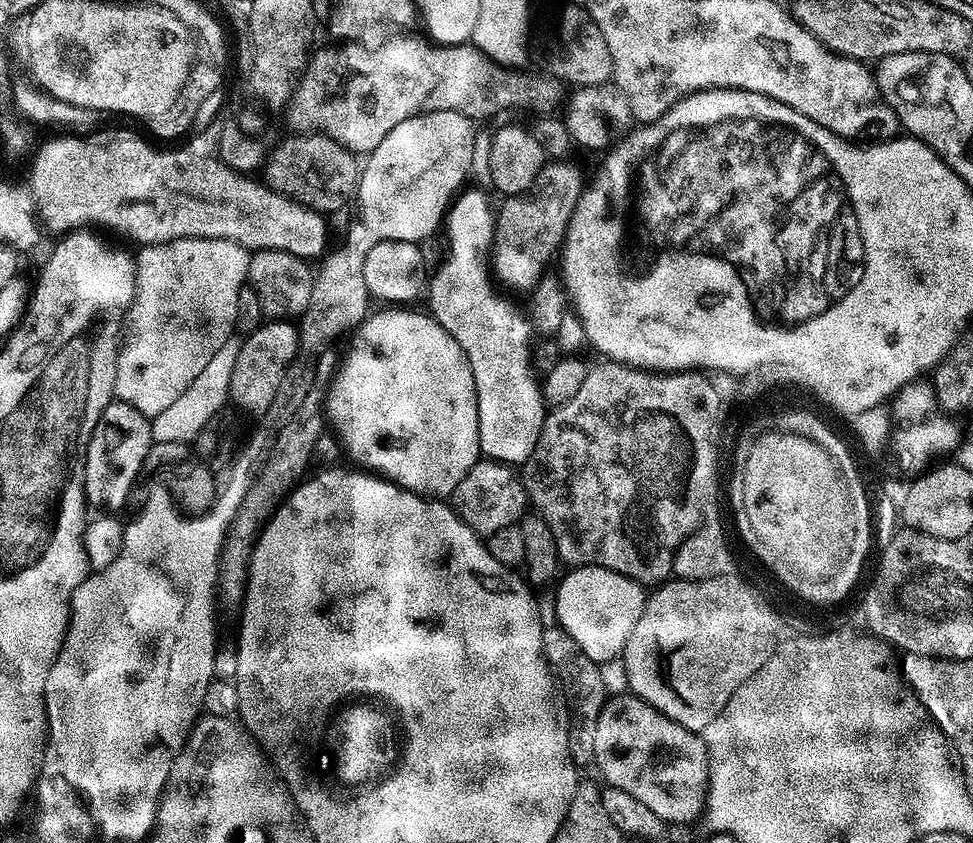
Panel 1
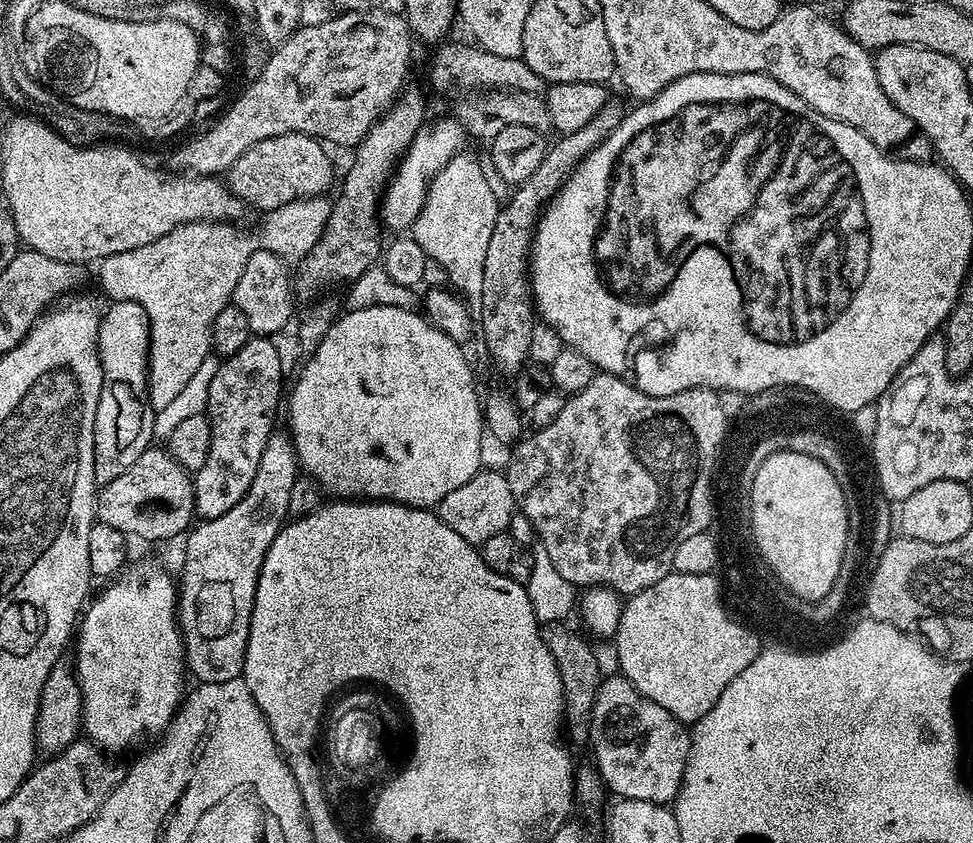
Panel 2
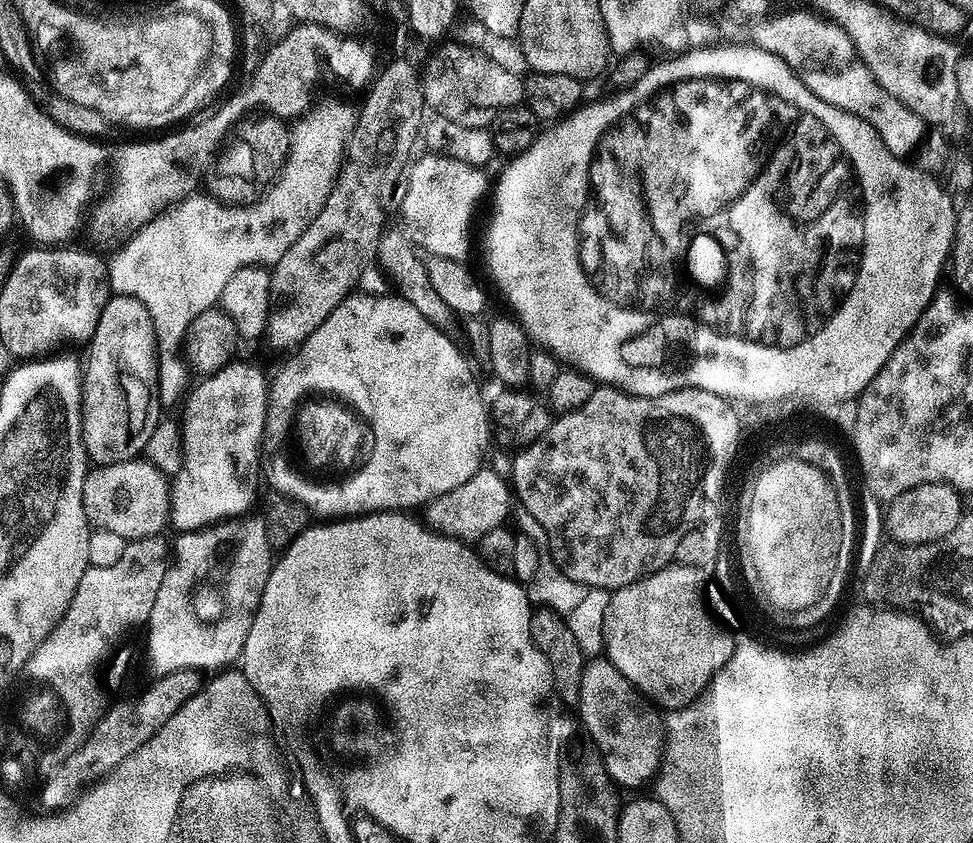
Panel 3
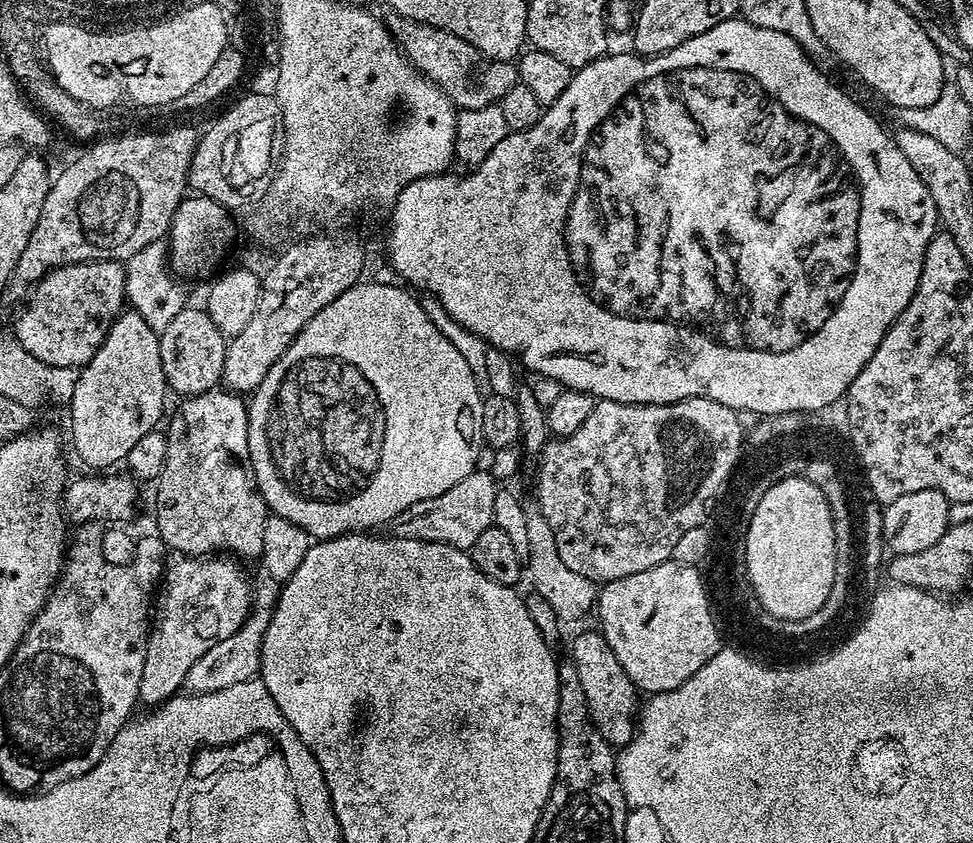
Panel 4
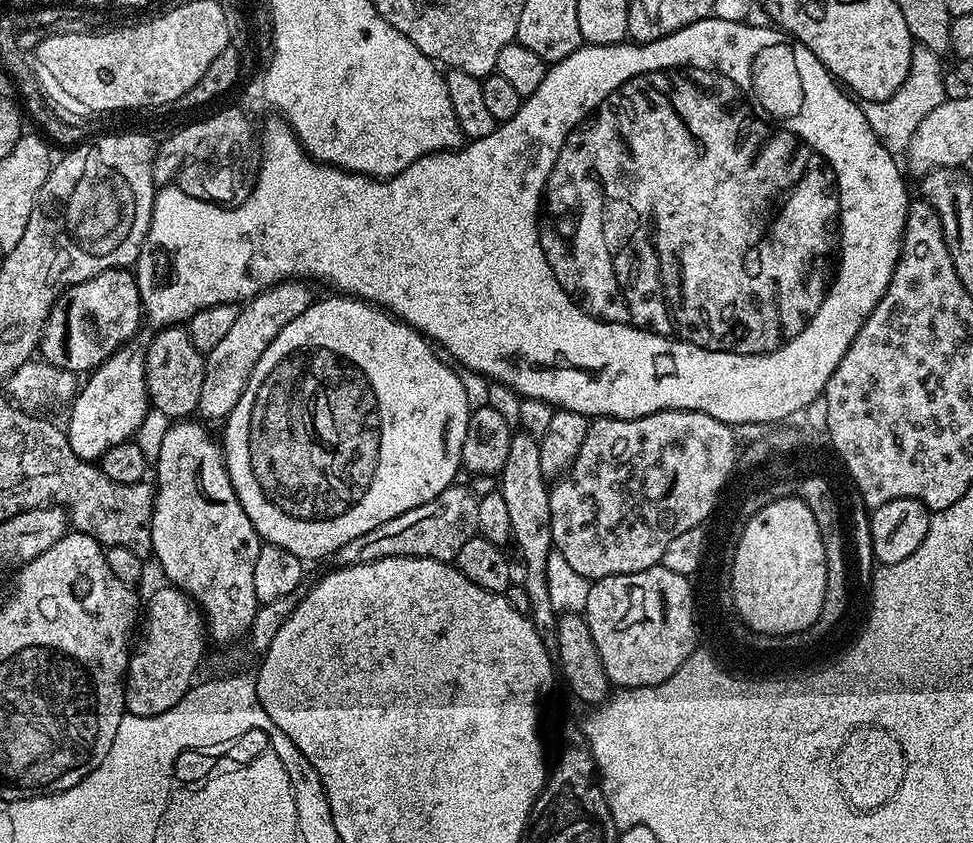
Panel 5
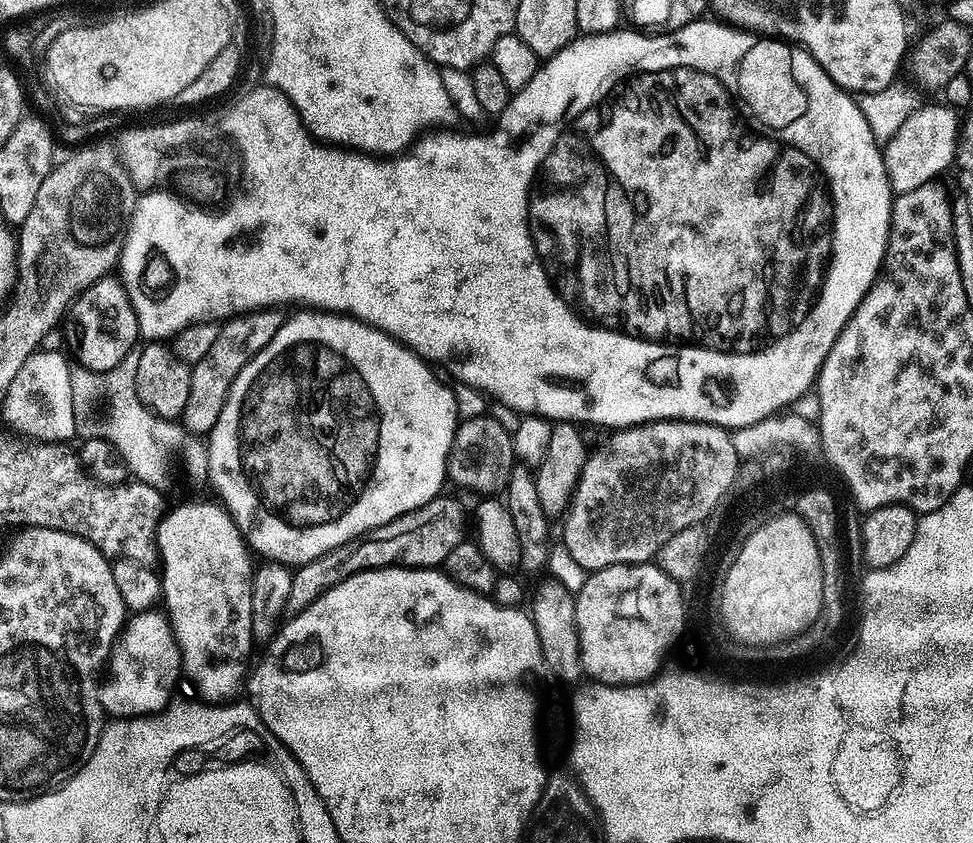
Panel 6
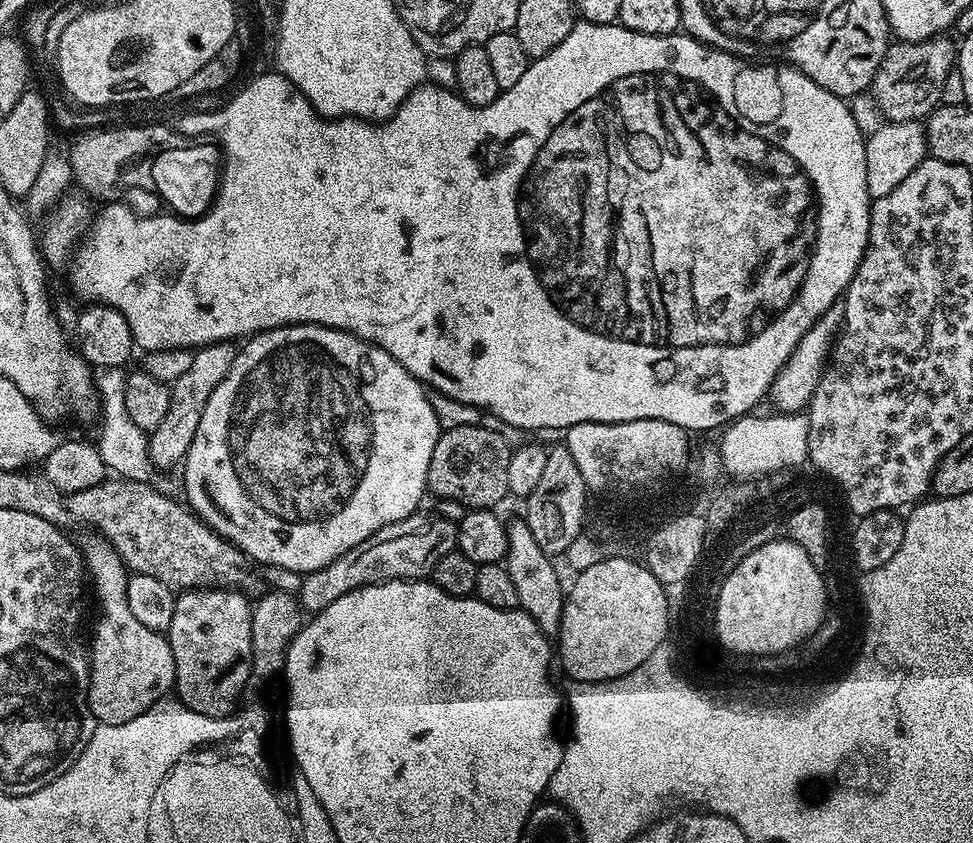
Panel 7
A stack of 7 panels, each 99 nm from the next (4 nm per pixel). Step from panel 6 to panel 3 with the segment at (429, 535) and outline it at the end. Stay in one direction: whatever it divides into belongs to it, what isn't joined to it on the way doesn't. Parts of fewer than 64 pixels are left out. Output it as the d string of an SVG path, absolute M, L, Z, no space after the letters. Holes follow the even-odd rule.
M481 466L474 478L466 478L462 486L454 486L454 490L446 490L446 494L430 501L423 509L423 519L427 527L434 532L441 532L443 536L452 536L465 542L479 542L482 534L501 527L507 521L504 520L507 516L509 519L513 504L514 496L509 481L494 474L489 466Z

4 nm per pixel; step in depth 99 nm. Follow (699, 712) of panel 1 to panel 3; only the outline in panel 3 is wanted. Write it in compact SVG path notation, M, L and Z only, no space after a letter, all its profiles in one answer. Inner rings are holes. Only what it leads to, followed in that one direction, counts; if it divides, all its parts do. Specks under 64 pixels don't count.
M673 562L667 568L615 589L606 608L603 649L606 658L638 689L641 697L664 710L684 708L695 700L732 657L728 636L713 625L701 607L699 575L698 570Z

